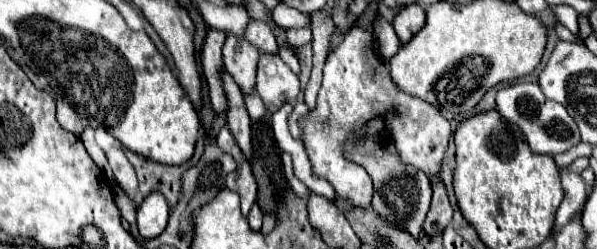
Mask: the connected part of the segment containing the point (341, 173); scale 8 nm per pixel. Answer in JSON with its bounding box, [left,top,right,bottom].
[300,28,452,208]

